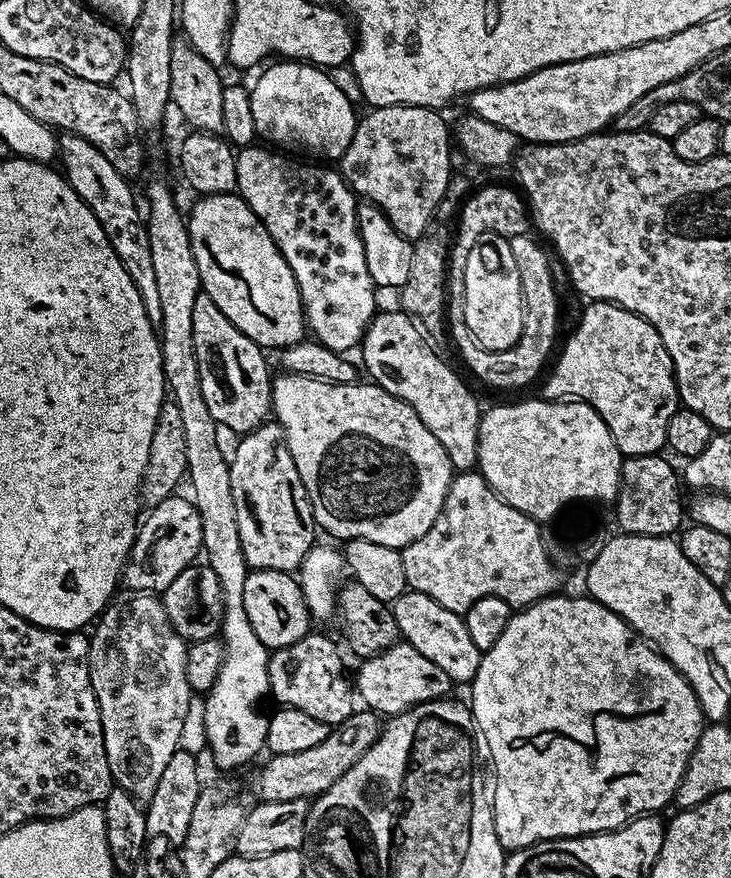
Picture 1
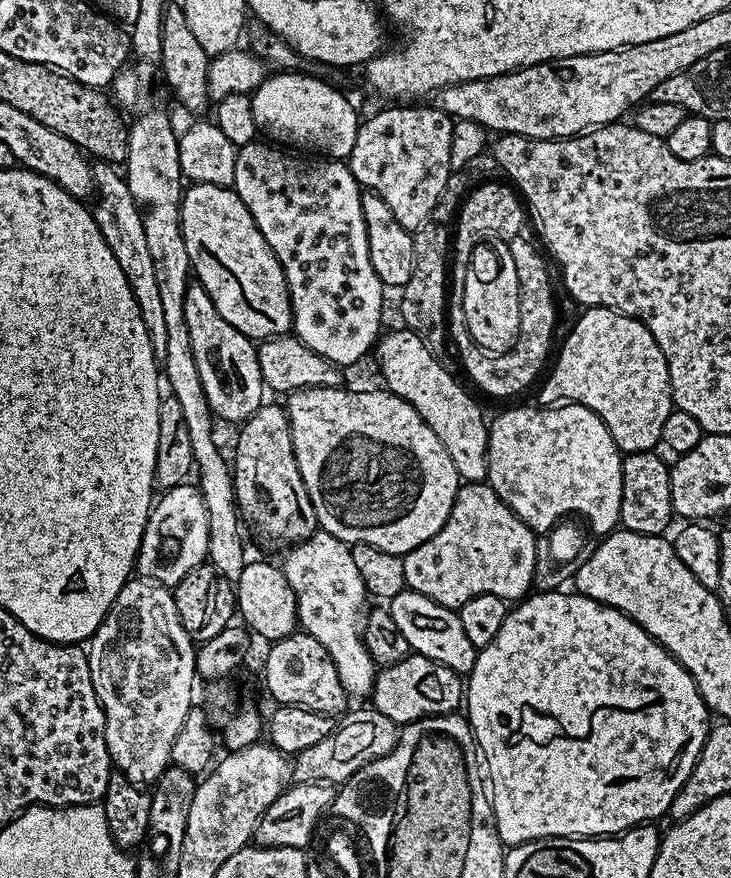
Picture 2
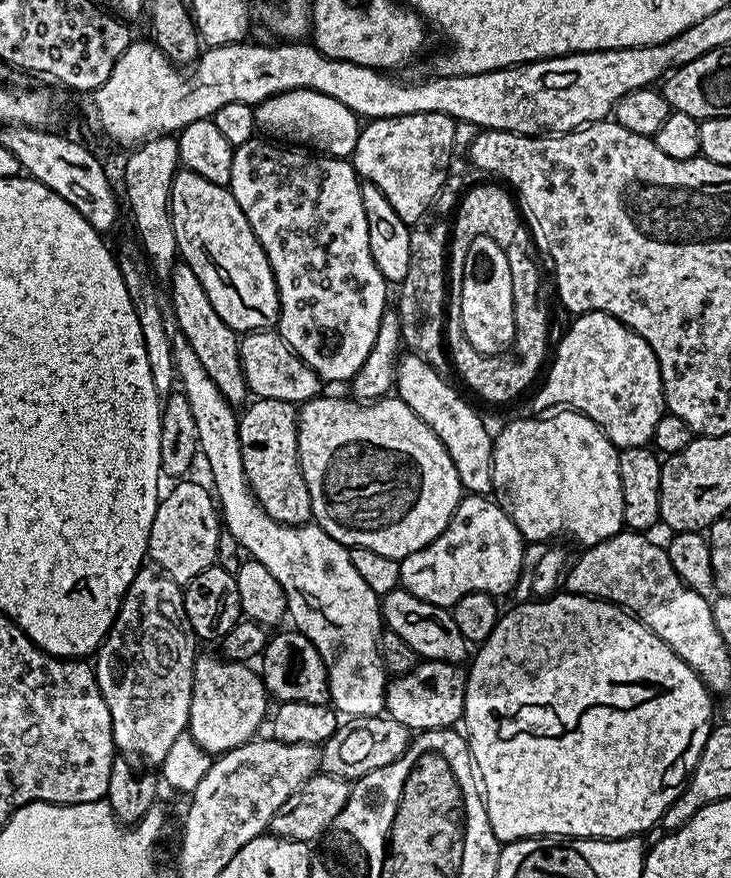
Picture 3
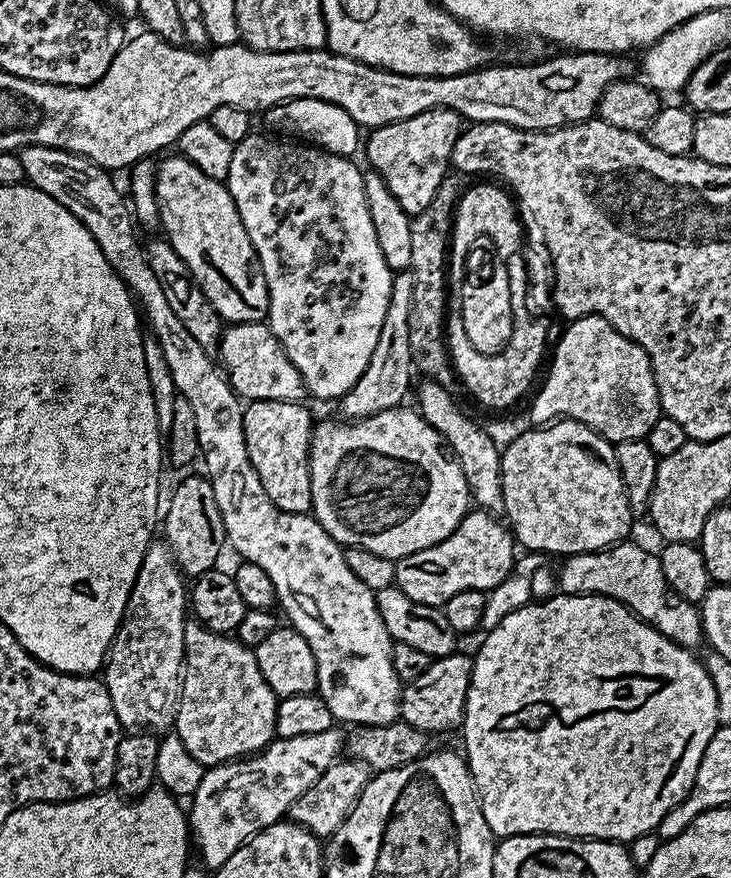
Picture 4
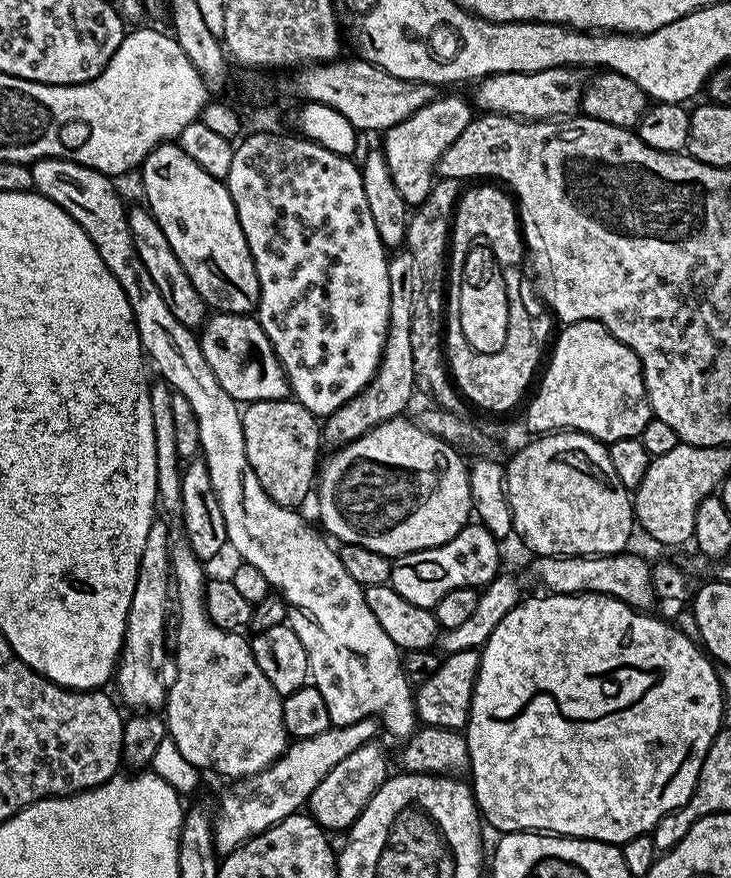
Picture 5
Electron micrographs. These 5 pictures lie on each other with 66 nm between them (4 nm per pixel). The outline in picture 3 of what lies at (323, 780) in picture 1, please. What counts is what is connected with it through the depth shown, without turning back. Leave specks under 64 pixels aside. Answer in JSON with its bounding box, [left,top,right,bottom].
[319,716,411,782]

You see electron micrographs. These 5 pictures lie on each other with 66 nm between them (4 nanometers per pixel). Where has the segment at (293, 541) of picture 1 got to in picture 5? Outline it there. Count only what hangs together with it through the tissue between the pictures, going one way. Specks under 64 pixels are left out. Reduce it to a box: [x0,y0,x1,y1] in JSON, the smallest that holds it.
[242,398,322,509]

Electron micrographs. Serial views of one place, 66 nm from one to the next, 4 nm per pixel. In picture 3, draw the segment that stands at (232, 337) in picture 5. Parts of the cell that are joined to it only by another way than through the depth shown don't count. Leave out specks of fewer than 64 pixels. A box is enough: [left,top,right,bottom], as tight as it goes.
[240,330,322,406]

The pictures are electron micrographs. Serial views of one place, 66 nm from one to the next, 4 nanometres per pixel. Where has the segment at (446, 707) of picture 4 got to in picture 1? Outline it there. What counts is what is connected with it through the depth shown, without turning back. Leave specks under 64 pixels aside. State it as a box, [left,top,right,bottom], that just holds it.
[354,642,454,718]

